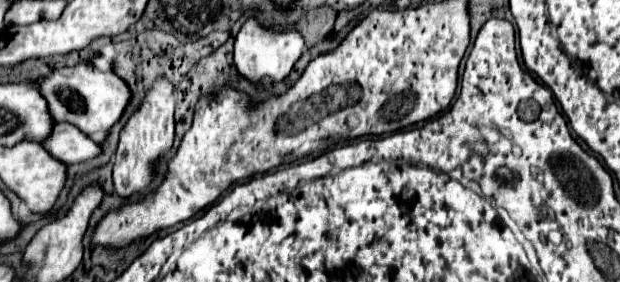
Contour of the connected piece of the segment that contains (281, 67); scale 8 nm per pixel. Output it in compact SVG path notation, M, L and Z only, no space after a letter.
M248 19L234 41L234 65L236 71L252 85L260 85L262 77L270 77L272 83L284 81L292 69L296 67L298 59L304 51L304 39L298 31L284 31L284 33L268 33L254 19Z

